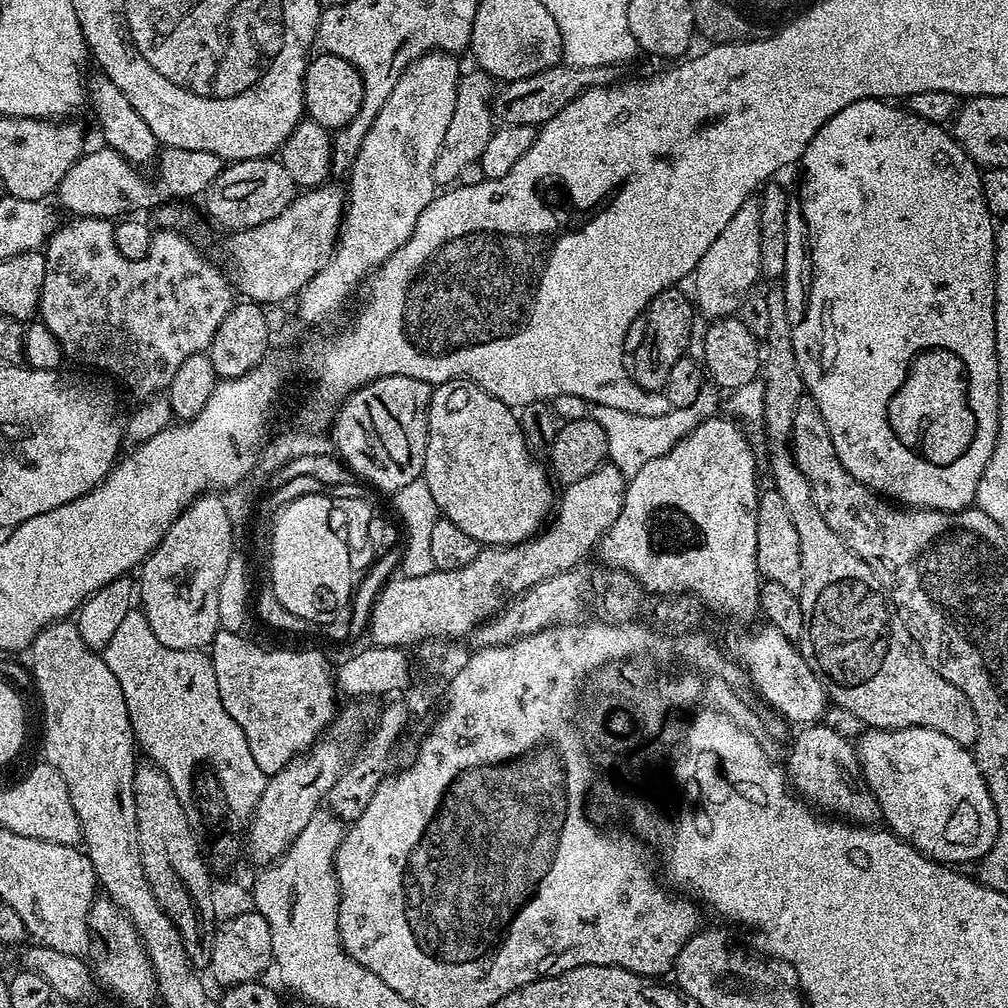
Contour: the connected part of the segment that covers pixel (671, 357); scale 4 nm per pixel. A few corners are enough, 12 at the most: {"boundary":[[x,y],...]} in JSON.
{"boundary":[[677,286],[644,313],[646,334],[630,356],[634,382],[661,391],[689,351],[694,304]]}

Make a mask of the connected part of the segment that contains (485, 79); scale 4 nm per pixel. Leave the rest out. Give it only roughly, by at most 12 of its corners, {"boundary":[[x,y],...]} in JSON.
{"boundary":[[460,77],[434,178],[455,185],[494,131],[494,81]]}

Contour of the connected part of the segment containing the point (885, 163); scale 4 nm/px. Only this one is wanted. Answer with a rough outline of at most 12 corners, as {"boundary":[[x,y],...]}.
{"boundary":[[947,127],[810,138],[784,301],[866,487],[973,507],[996,229]]}

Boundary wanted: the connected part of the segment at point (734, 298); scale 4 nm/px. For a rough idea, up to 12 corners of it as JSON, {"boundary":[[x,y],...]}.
{"boundary":[[742,202],[702,254],[694,304],[736,316],[761,279],[760,202]]}

